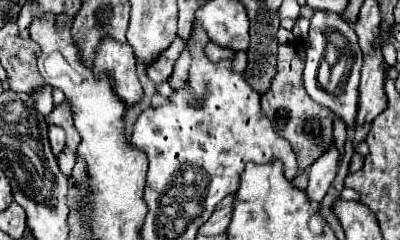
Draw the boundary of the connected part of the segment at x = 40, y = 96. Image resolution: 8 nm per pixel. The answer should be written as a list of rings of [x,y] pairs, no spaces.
[[[41,86],[39,90],[35,90],[35,92],[29,92],[29,96],[33,98],[33,102],[35,102],[35,108],[46,116],[51,113],[53,110],[53,96],[51,96],[51,86]]]

